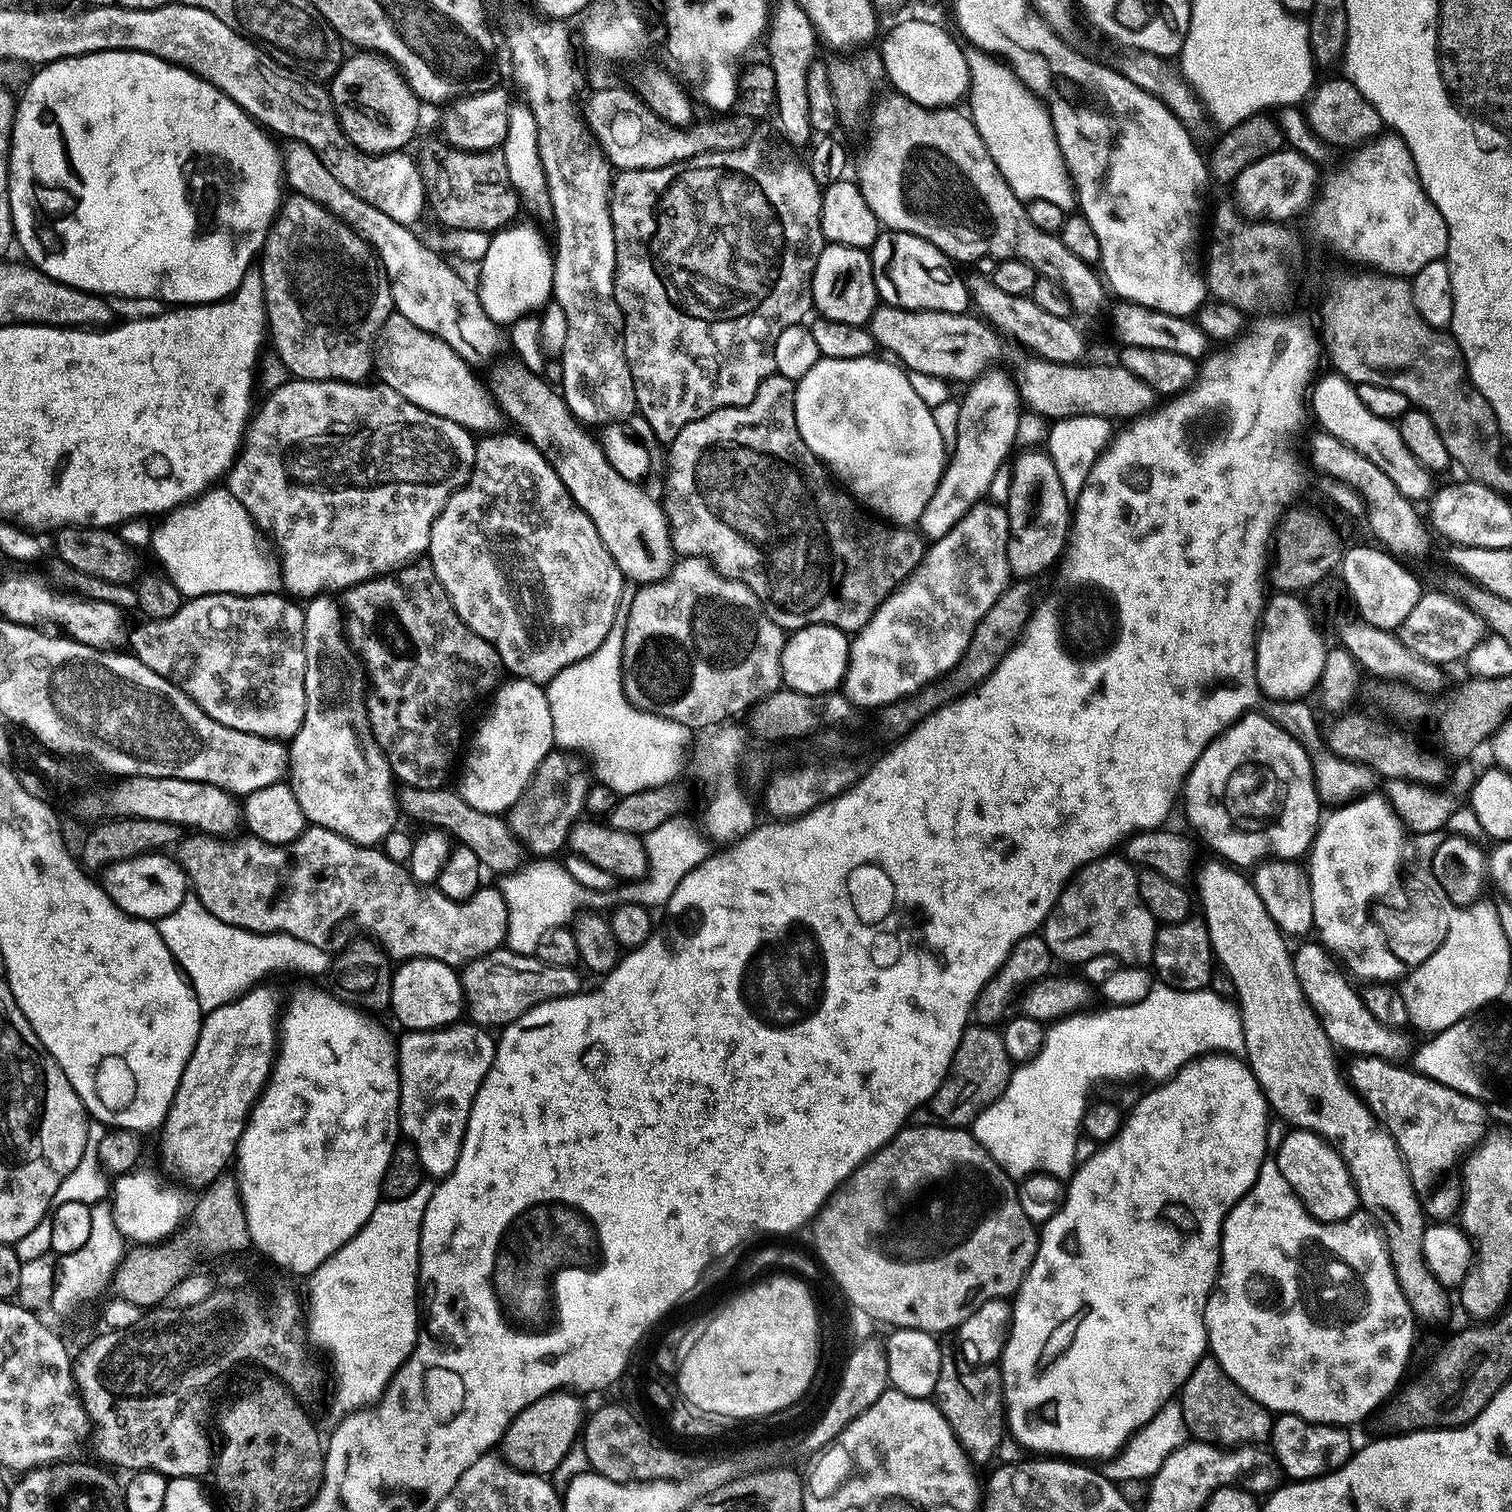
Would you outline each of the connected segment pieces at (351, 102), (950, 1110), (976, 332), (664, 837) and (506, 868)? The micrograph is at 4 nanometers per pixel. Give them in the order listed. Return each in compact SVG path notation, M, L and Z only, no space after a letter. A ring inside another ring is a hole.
M371 50L349 55L330 81L332 109L348 136L363 152L379 154L407 149L420 124L422 101L412 93L404 73L386 56Z
M969 1026L958 1042L952 1064L948 1068L942 1086L926 1105L931 1119L941 1126L964 1128L978 1118L986 1106L990 1106L1006 1090L1012 1077L1013 1060L1007 1056L1001 1033L992 1026Z
M881 303L872 312L870 321L870 331L876 340L877 345L881 349L885 348L889 357L895 358L908 372L921 372L922 374L936 376L940 380L954 382L954 380L964 380L963 382L971 382L980 376L981 373L987 371L988 364L996 356L996 351L999 350L1000 344L996 341L997 333L979 315L976 314L946 314L945 312L915 312L914 310L906 310L905 308L896 308L893 304Z
M673 818L662 822L658 830L650 830L648 835L643 837L644 849L648 855L648 875L643 882L632 882L627 885L630 904L667 905L670 894L674 894L678 882L682 882L682 878L686 878L690 870L697 868L710 855L709 837L684 819Z
M401 785L397 789L399 811L424 826L441 829L463 847L472 850L481 865L492 872L507 874L521 867L526 852L503 815L477 810L461 798L459 791L451 788L424 788Z

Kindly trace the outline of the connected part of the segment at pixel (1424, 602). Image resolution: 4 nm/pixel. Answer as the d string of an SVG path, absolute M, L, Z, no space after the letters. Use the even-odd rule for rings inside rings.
M1443 590L1425 591L1418 598L1418 606L1410 610L1406 622L1402 622L1398 629L1402 646L1418 654L1418 658L1441 666L1449 666L1455 660L1463 661L1485 634L1486 629L1478 614L1474 614L1460 600L1454 599Z

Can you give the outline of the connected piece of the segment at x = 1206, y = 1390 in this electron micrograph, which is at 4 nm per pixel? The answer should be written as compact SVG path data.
M1210 1354L1204 1355L1190 1378L1186 1378L1178 1393L1178 1403L1189 1437L1203 1444L1212 1444L1212 1438L1216 1438L1216 1444L1221 1446L1250 1446L1250 1438L1256 1440L1256 1434L1272 1435L1273 1413L1246 1395Z

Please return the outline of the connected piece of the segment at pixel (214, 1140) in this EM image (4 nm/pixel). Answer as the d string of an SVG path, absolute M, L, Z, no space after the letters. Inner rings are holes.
M257 986L244 996L207 1013L200 1021L198 1042L186 1070L182 1070L182 1082L174 1094L174 1102L166 1114L160 1135L160 1156L164 1164L180 1180L185 1180L195 1190L203 1190L210 1182L225 1175L227 1166L236 1155L236 1143L244 1129L244 1123L252 1113L268 1075L272 1072L272 1061L278 1051L278 1004L271 990Z

